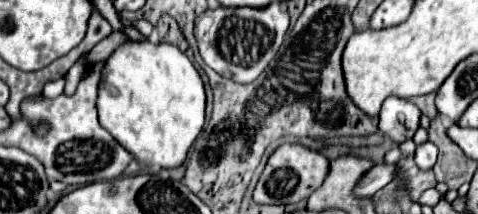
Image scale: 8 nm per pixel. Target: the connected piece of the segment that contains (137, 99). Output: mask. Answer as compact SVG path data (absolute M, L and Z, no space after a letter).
M126 40L104 62L102 82L98 86L98 118L100 124L140 162L152 162L160 168L176 168L186 160L188 148L204 126L204 84L192 62L168 42L152 44L148 40Z

